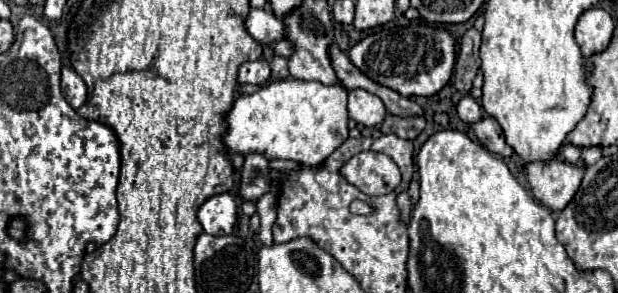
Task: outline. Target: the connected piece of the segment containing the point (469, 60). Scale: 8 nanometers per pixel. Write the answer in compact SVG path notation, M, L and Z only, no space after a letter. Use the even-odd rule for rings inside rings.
M471 27L461 39L459 57L455 63L455 87L461 95L467 95L471 91L471 83L481 67L479 47L481 47L481 31Z

